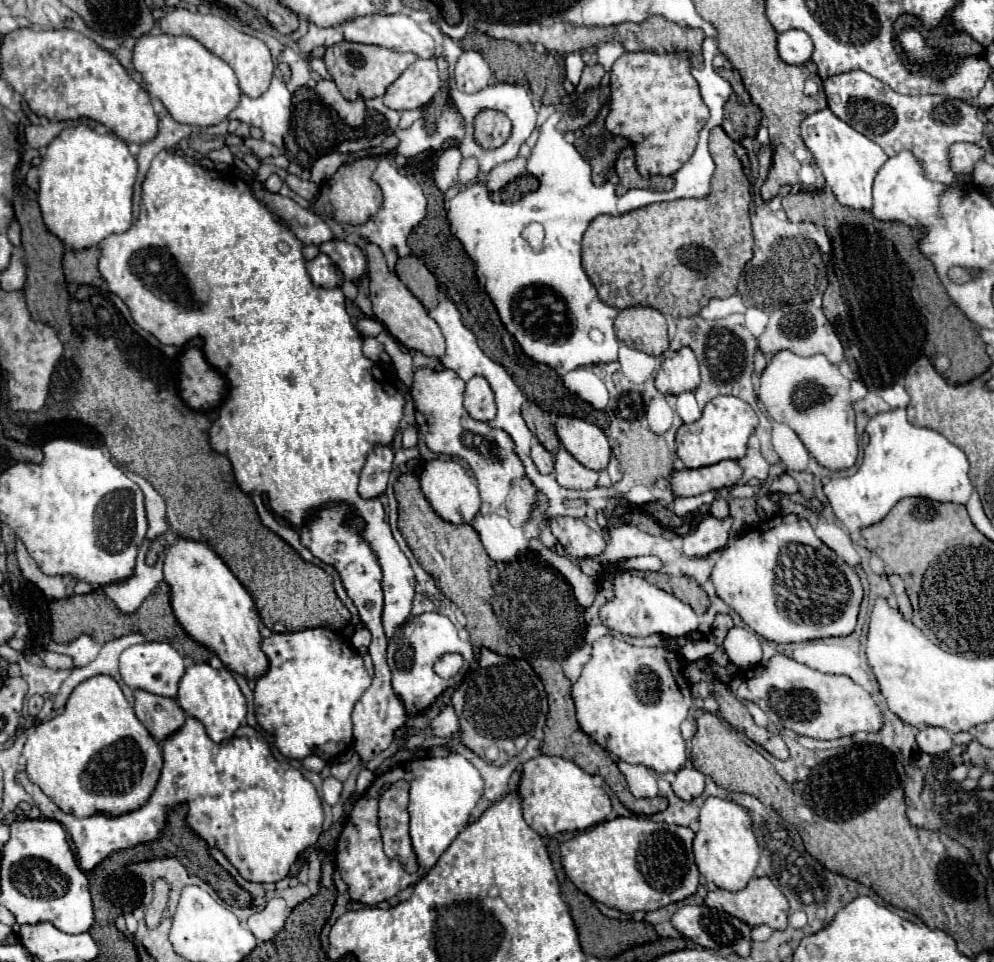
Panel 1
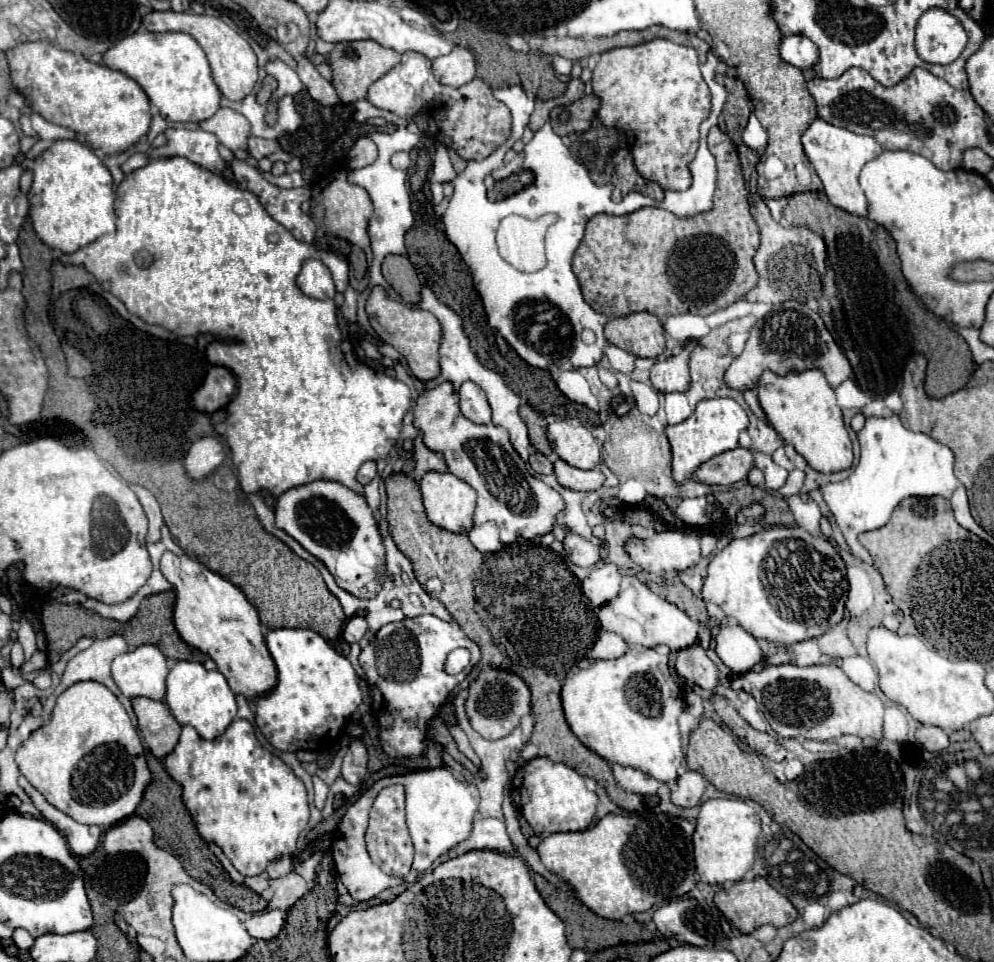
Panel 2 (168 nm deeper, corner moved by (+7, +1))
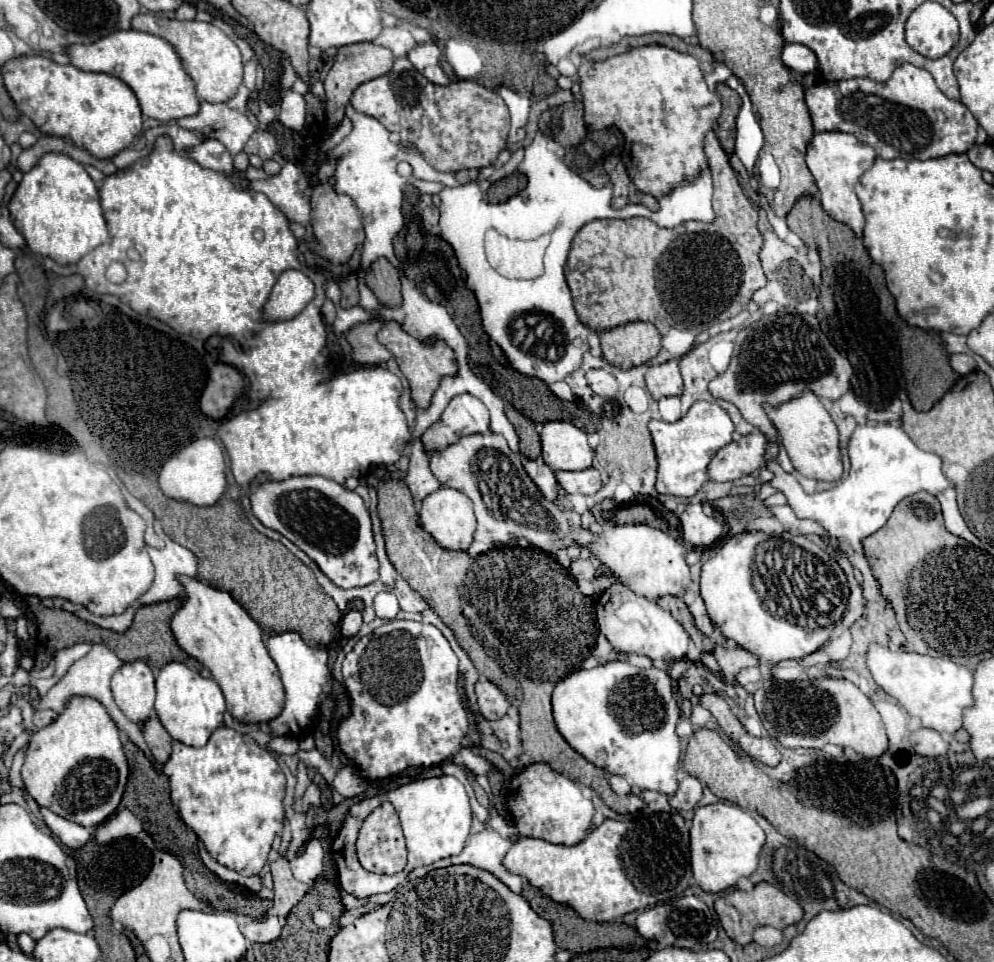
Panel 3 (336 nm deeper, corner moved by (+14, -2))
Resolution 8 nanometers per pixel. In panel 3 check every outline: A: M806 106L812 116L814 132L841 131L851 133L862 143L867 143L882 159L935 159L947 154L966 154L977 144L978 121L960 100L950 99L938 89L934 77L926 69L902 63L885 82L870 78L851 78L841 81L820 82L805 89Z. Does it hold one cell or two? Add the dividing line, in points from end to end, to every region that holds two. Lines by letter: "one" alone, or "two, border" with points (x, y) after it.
A: one

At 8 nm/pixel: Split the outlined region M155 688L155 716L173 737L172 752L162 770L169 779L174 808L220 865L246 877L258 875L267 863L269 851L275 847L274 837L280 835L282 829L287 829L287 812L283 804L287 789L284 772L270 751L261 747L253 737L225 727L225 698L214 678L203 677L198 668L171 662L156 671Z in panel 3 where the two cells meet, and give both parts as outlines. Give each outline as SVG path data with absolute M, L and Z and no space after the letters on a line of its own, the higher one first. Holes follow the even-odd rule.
M180 662L167 663L165 667L156 671L155 688L155 716L160 719L173 740L190 747L200 748L206 745L215 729L223 725L223 715L227 712L223 691L214 678L203 677L200 669L188 668L186 664Z
M223 724L215 729L206 745L200 748L173 740L170 758L162 770L169 779L170 798L174 808L186 826L204 843L206 851L220 865L236 873L246 877L258 875L267 863L269 851L275 847L272 843L274 837L280 835L282 829L287 829L287 812L283 804L287 780L270 751L261 747L250 735Z

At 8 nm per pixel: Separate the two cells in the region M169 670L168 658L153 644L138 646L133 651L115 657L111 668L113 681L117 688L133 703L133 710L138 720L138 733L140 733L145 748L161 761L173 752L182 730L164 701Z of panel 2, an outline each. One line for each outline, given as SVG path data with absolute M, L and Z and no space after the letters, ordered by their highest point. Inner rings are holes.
M144 644L115 657L111 673L123 696L164 701L169 670L170 663L161 650Z
M139 697L131 699L138 720L138 733L146 749L163 761L173 752L182 727L177 723L165 701Z

